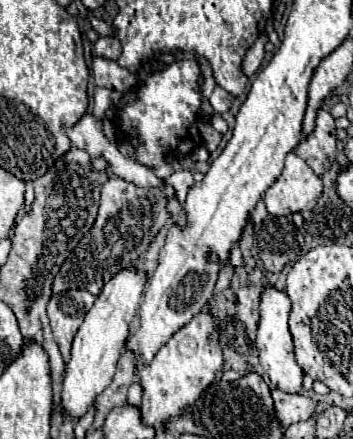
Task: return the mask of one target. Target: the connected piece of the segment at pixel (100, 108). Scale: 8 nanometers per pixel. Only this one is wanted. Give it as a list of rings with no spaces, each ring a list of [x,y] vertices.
[[[96,86],[96,90],[94,90],[94,116],[102,118],[110,106],[114,106],[112,104],[112,88]]]

